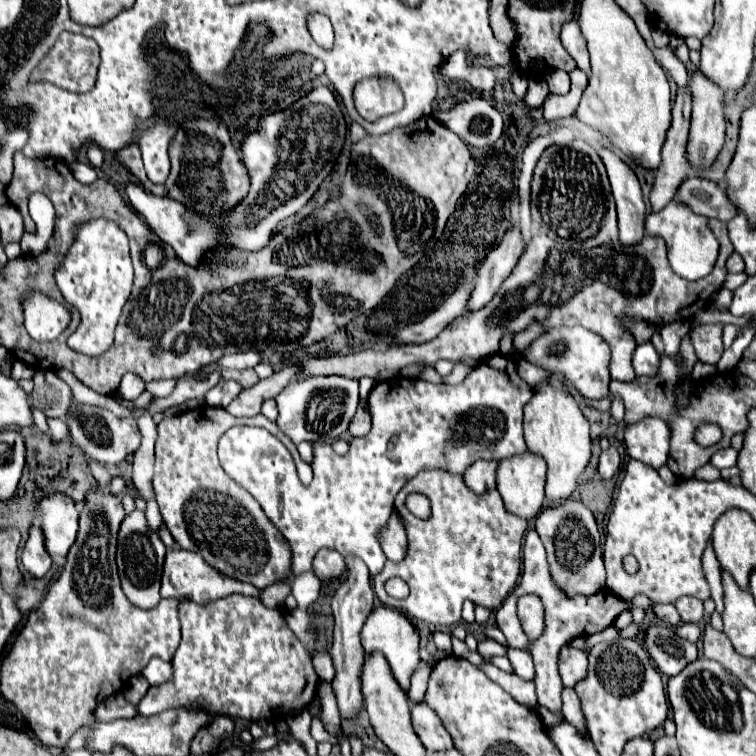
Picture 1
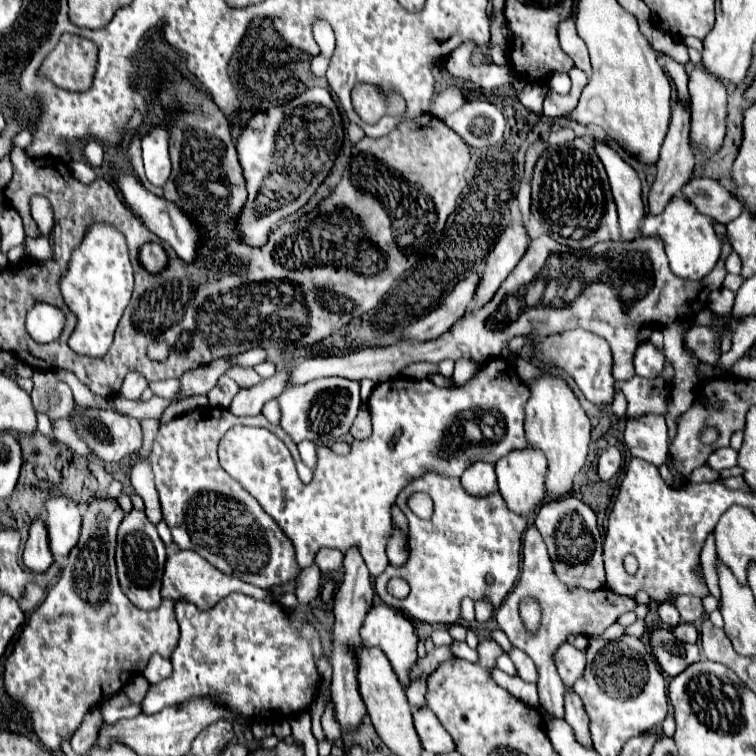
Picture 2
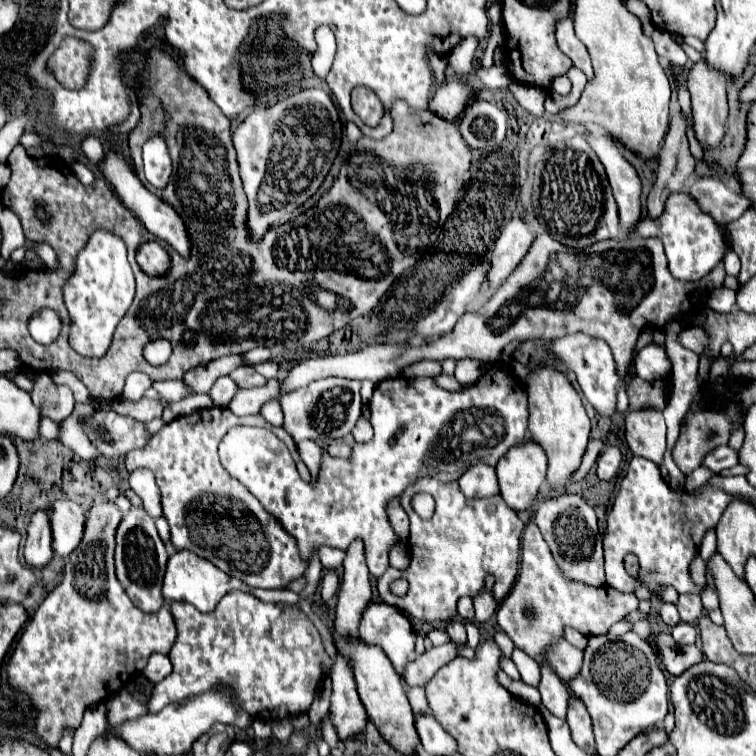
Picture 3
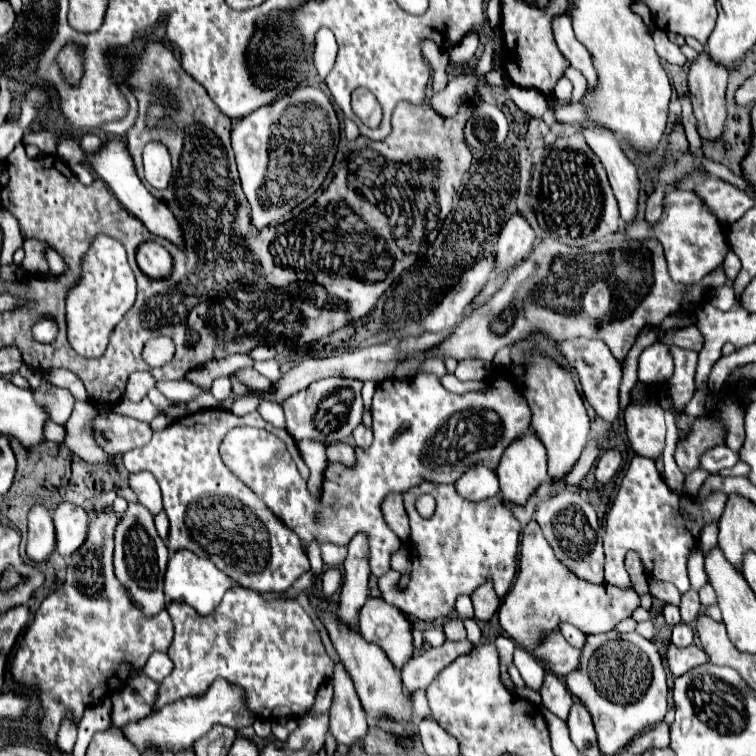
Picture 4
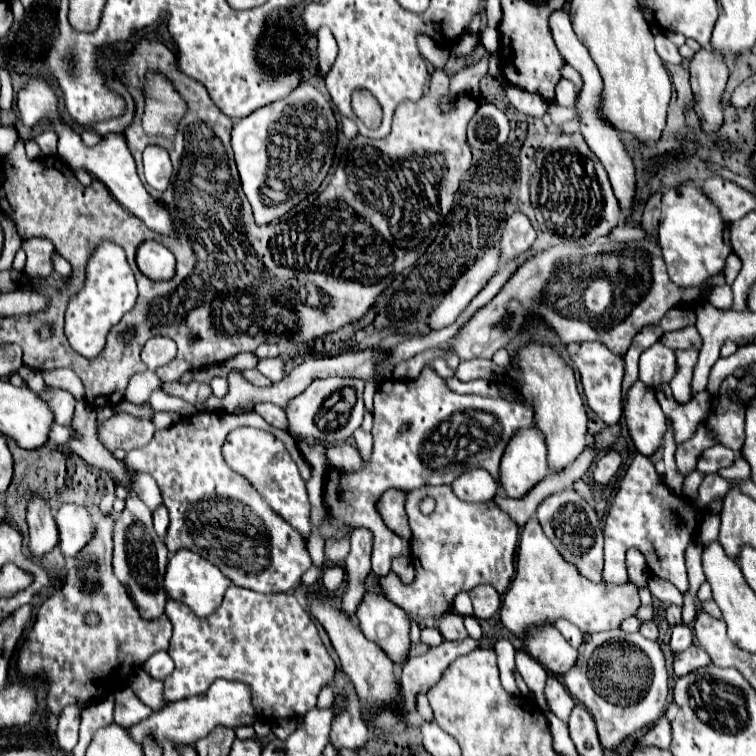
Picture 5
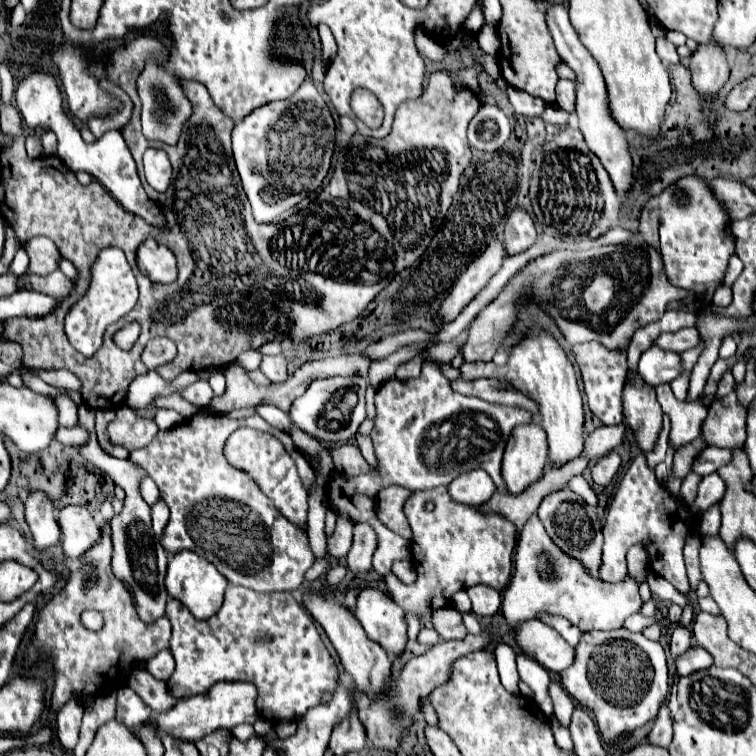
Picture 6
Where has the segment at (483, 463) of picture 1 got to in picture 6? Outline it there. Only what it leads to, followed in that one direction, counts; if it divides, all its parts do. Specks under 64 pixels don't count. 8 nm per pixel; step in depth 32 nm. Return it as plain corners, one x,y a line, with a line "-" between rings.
472,470
466,474
460,474
456,480
452,480
452,484
448,486
450,494
454,500
462,502
462,504
484,504
492,498
492,478
484,472
484,470

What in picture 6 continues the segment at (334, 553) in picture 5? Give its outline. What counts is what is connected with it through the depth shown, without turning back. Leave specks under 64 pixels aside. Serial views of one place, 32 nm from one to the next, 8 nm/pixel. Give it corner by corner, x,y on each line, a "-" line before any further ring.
338,520
336,532
328,538
328,558
344,560
352,544
352,530
348,520

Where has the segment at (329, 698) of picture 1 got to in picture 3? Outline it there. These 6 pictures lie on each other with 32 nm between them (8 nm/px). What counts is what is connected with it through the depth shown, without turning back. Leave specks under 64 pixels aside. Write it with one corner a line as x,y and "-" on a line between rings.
328,717
323,723
323,739
329,745
331,750
337,747
338,736

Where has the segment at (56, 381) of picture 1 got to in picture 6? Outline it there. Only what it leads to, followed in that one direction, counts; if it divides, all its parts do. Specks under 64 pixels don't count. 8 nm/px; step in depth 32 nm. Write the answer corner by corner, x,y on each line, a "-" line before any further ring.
56,394
50,396
52,402
56,402
56,410
58,410
58,424
60,426
68,426
74,428
78,422
78,414
76,414
76,404
68,394

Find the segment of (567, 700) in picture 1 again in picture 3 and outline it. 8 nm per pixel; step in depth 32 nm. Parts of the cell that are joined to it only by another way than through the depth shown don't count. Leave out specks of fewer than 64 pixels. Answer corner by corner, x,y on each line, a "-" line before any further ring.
570,696
568,700
568,716
566,716
566,722
572,730
572,738
574,742
584,748
586,752
590,754
596,754
596,748
594,748
594,734
592,734
592,720
590,720
590,714
586,712
582,700
578,696

